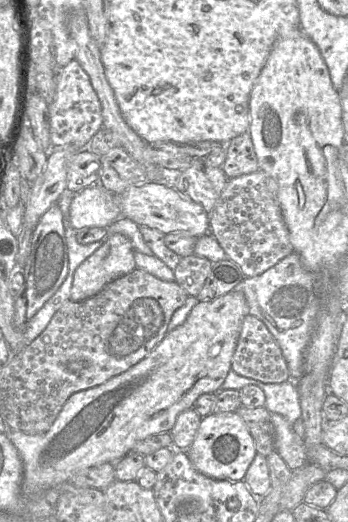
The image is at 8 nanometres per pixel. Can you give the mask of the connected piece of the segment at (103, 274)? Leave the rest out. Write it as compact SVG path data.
M113 234L75 270L70 300L80 302L136 268L134 248L122 234Z

